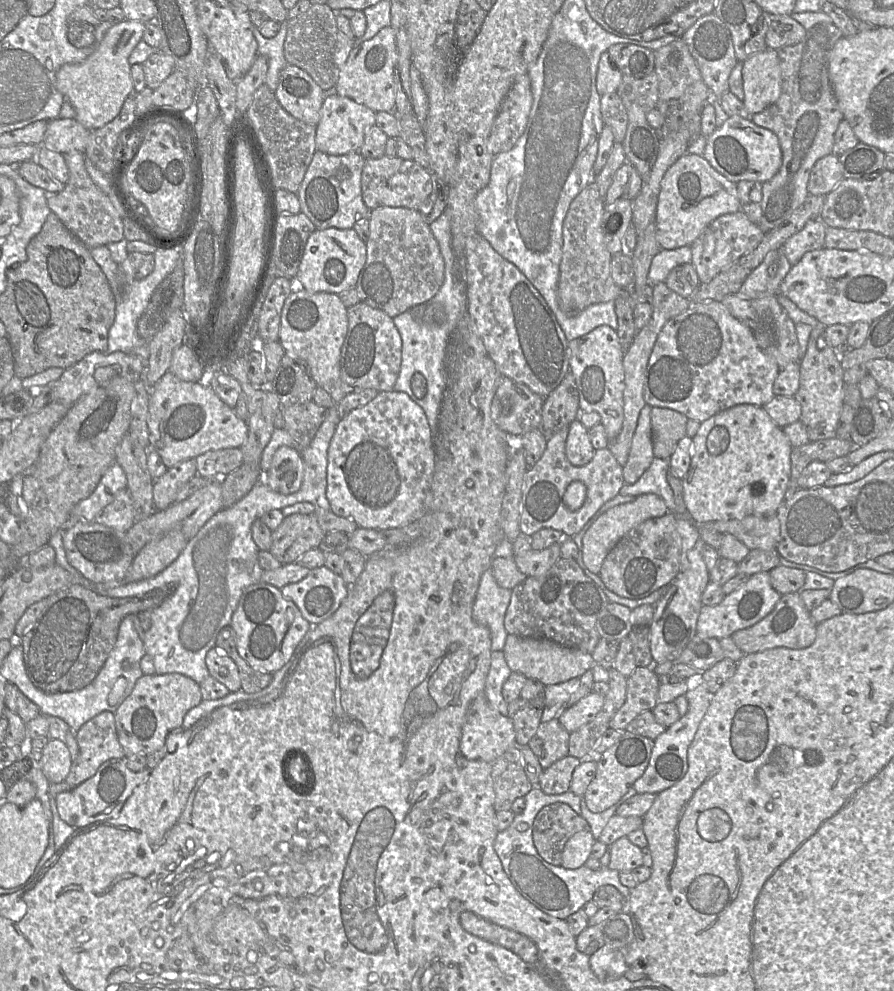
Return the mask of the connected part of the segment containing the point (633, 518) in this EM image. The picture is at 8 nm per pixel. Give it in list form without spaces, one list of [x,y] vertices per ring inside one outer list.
[[[652,493],[636,496],[631,502],[608,509],[594,521],[583,536],[582,559],[585,566],[591,572],[598,574],[607,554],[626,533],[640,523],[651,518],[661,517],[668,511],[663,499]]]

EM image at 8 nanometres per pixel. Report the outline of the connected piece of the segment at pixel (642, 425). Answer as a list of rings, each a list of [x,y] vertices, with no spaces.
[[[646,404],[641,409],[628,459],[622,466],[624,481],[627,484],[637,482],[655,457],[652,443],[651,408]]]

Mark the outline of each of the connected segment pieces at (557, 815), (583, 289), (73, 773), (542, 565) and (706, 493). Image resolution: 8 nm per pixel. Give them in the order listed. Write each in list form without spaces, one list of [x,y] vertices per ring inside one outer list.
[[[550,803],[544,806],[534,819],[533,843],[546,862],[561,866],[566,842],[577,832],[585,830],[590,830],[588,822],[568,804]]]
[[[592,182],[574,198],[564,219],[557,298],[560,309],[568,317],[577,316],[591,305],[615,301],[623,292],[623,289],[617,286],[611,277],[612,255],[605,246],[602,232],[605,207],[605,200],[600,196],[598,186]]]
[[[103,711],[96,715],[84,723],[75,735],[78,755],[72,761],[65,780],[69,789],[91,778],[104,762],[125,757],[118,740],[113,712]]]
[[[554,543],[541,550],[519,552],[513,559],[522,573],[535,577],[546,573],[560,557],[560,543]]]
[[[741,404],[721,411],[704,422],[692,438],[692,457],[687,475],[682,479],[687,513],[696,524],[743,519],[750,515],[776,513],[784,501],[791,473],[791,443],[763,407]]]

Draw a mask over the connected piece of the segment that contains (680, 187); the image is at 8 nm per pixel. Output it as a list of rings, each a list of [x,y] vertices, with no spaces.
[[[684,154],[665,173],[656,210],[656,239],[664,250],[691,246],[718,217],[741,210],[737,185],[717,172],[703,156]]]

